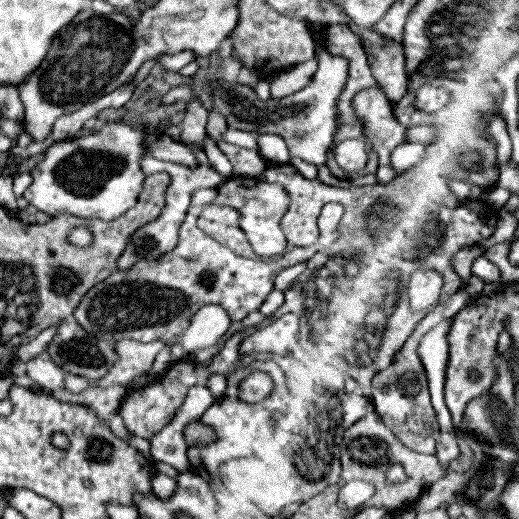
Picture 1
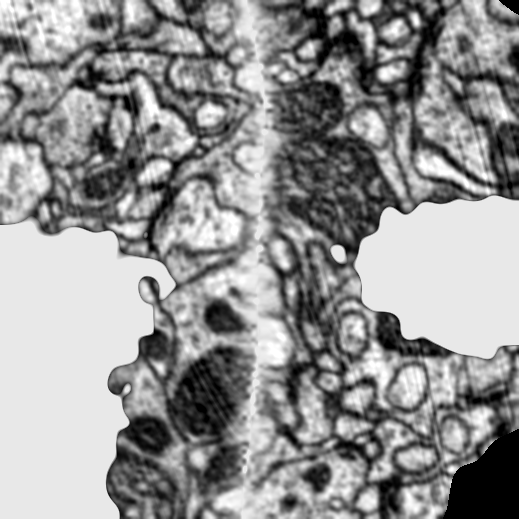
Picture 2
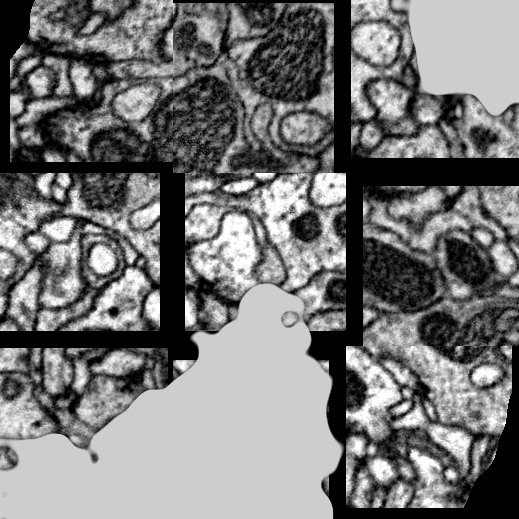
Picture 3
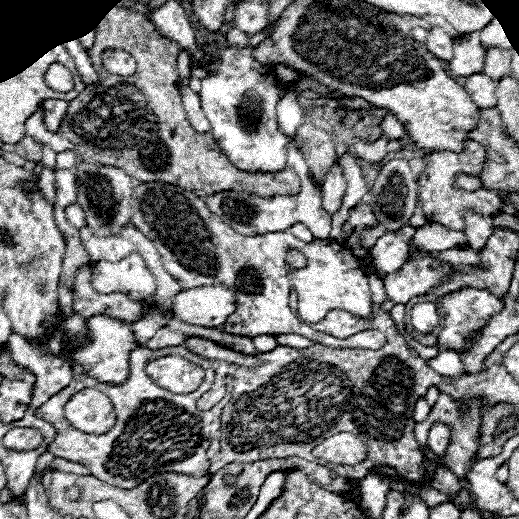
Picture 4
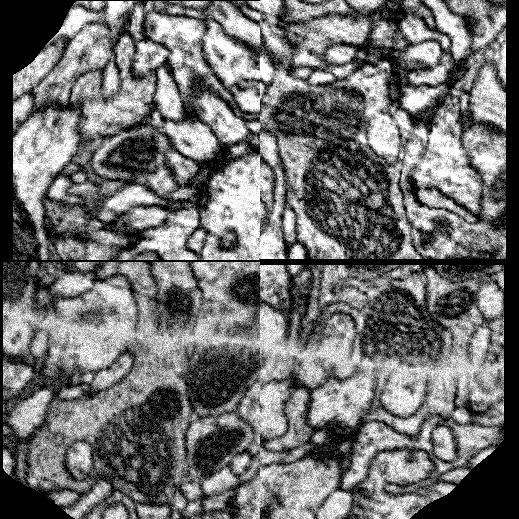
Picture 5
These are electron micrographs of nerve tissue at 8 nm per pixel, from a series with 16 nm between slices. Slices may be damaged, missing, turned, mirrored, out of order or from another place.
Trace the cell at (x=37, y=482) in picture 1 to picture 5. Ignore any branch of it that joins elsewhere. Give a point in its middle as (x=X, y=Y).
(x=293, y=493)

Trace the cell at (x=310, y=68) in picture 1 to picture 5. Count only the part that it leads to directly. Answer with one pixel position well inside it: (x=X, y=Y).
(x=168, y=102)

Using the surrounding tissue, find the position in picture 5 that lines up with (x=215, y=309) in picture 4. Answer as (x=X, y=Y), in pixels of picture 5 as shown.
(x=267, y=323)

